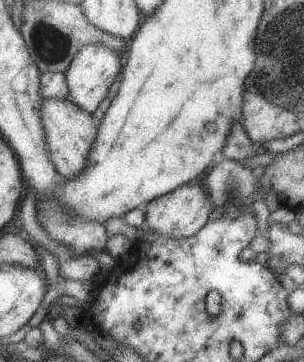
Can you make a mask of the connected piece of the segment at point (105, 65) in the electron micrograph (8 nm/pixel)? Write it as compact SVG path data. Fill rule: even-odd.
M84 45L72 59L72 65L64 71L66 83L68 83L68 101L76 103L84 111L92 115L92 111L98 107L98 103L108 97L108 91L112 83L120 75L120 53L104 47L104 45Z

